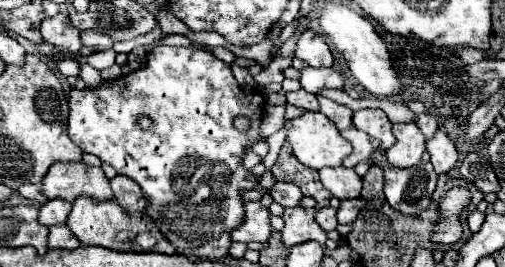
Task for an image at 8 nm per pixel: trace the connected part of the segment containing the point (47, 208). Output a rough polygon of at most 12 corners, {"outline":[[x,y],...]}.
{"outline":[[46,201],[38,223],[64,225],[72,209],[70,201]]}

